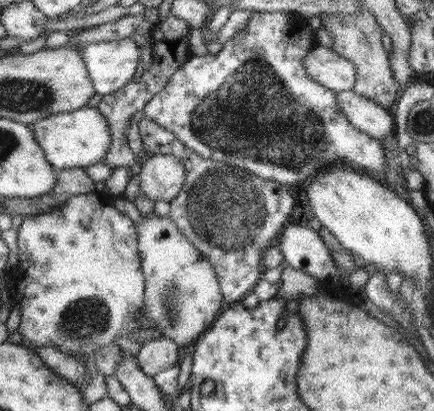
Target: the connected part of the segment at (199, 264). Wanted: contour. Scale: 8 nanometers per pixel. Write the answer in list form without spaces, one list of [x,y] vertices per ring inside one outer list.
[[[154,211],[142,217],[142,222],[137,224],[137,237],[145,281],[143,311],[156,323],[156,329],[162,330],[162,335],[176,340],[184,350],[185,345],[202,336],[225,308],[218,277],[208,260],[174,226],[172,219],[160,217]]]

